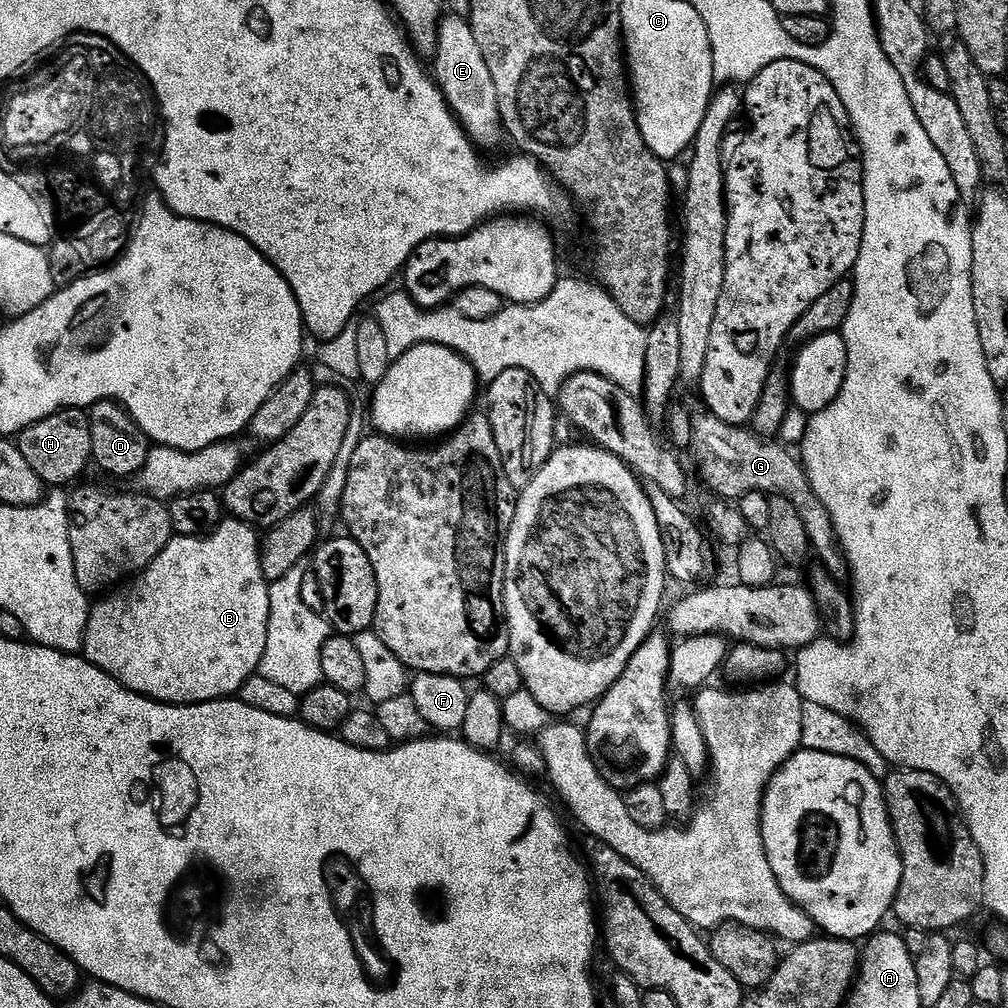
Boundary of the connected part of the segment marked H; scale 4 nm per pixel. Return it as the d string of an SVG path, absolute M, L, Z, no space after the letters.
M80 410L55 412L42 418L42 422L34 422L25 432L20 433L18 443L26 462L30 462L34 472L48 486L75 485L75 480L87 470L88 464L90 468L93 463L90 422L88 416Z

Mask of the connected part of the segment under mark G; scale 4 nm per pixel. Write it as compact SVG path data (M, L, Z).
M708 418L708 421L697 430L696 436L700 439L700 444L716 459L716 464L722 471L736 472L736 480L740 483L739 491L746 493L750 491L762 491L771 498L777 498L781 501L789 500L794 502L794 507L798 510L798 515L802 518L802 523L806 528L806 534L809 536L811 551L821 556L823 567L827 568L833 576L844 578L849 575L850 569L846 563L845 557L842 555L842 549L838 543L836 535L836 527L832 524L830 514L826 510L826 506L818 498L818 494L814 494L812 484L808 480L808 473L805 472L803 463L795 455L792 456L787 447L783 443L777 442L775 439L769 438L767 435L761 434L755 430L749 430L744 426L733 426L730 424L722 424L715 418Z

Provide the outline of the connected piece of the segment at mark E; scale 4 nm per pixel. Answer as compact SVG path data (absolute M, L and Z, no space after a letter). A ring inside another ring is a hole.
M451 12L441 17L438 46L432 63L434 79L443 91L444 100L451 106L452 112L477 149L492 150L504 142L506 133L498 106L497 86L487 69L485 54L479 49L471 21L467 17Z

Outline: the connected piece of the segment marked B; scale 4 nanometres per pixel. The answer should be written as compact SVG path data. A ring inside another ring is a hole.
M224 518L216 531L205 536L173 535L166 550L162 550L162 554L158 554L158 558L154 558L154 562L150 562L148 568L145 568L131 583L124 586L129 586L129 588L121 587L103 598L97 599L100 600L97 604L95 601L91 605L82 653L84 659L89 660L91 664L96 664L122 686L143 696L149 696L151 700L156 700L160 704L201 704L211 700L235 697L244 683L259 673L262 654L266 650L268 623L270 622L270 594L268 593L270 581L262 574L260 541L261 537L253 525L247 524L245 520L235 518Z

